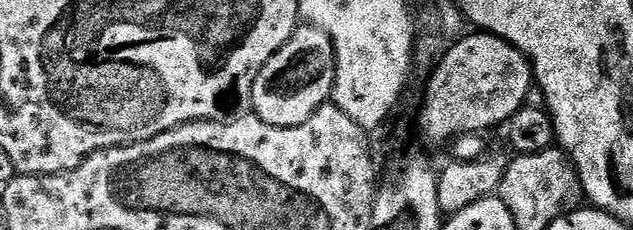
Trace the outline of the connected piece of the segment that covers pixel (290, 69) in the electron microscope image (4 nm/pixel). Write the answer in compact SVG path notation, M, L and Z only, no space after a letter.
M300 24L294 35L261 67L257 79L253 79L253 91L251 92L251 107L254 116L260 117L265 123L273 127L297 127L305 123L314 115L322 105L332 100L335 91L335 48L331 42L331 36L316 25Z

